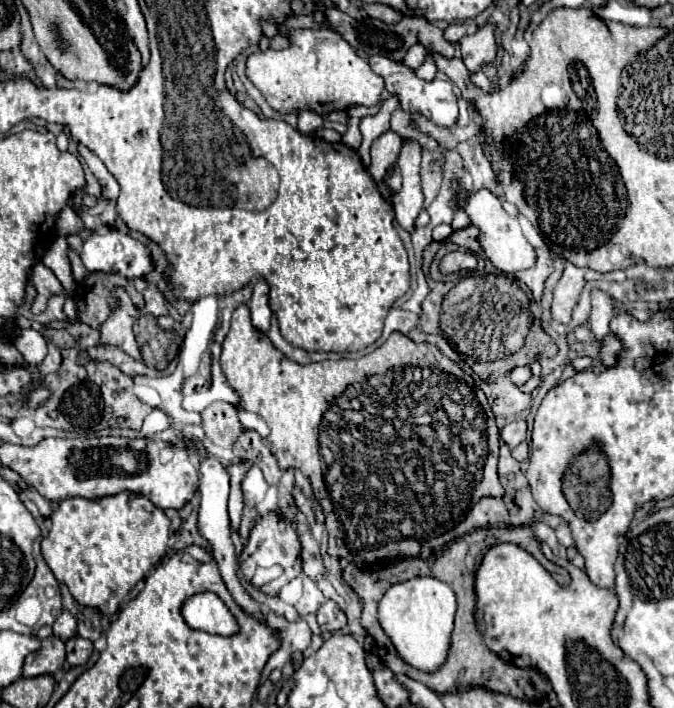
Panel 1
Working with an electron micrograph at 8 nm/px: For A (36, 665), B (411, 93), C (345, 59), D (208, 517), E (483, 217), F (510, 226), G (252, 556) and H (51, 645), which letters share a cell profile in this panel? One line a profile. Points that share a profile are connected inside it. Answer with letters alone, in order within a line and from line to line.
A H
B
C
D
E F
G

